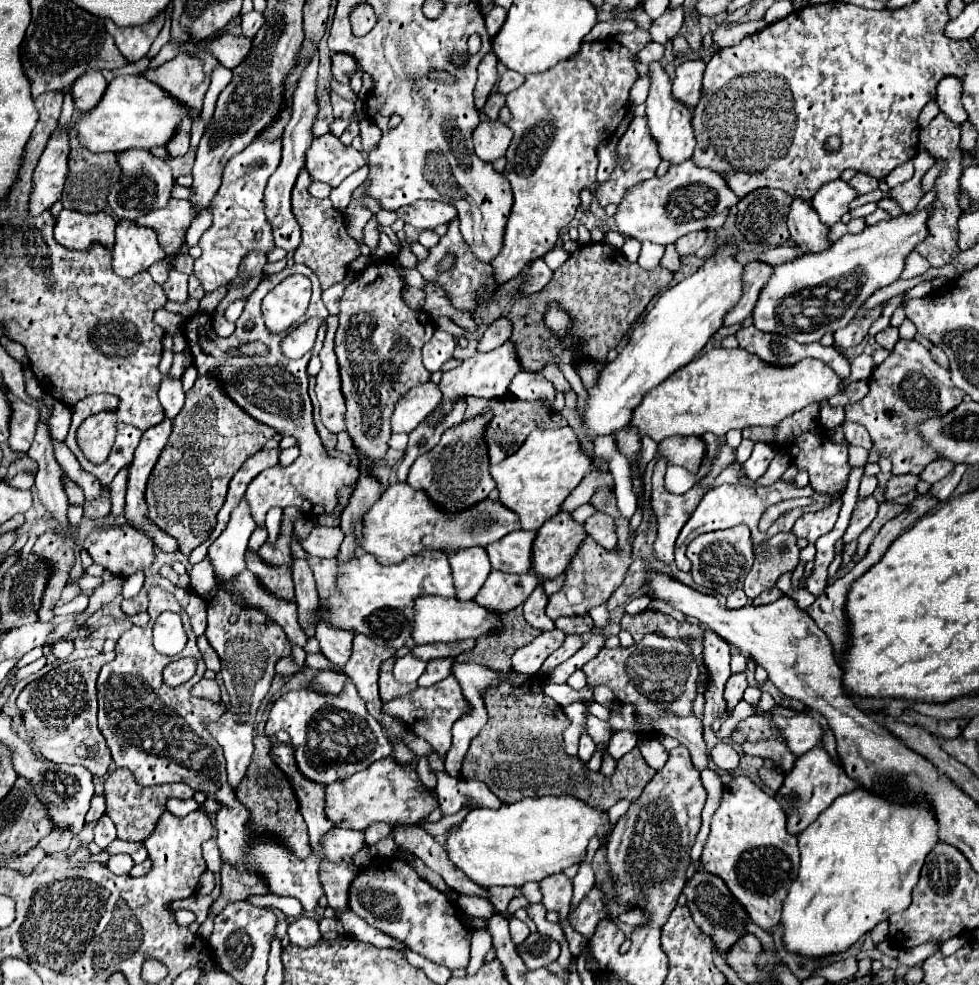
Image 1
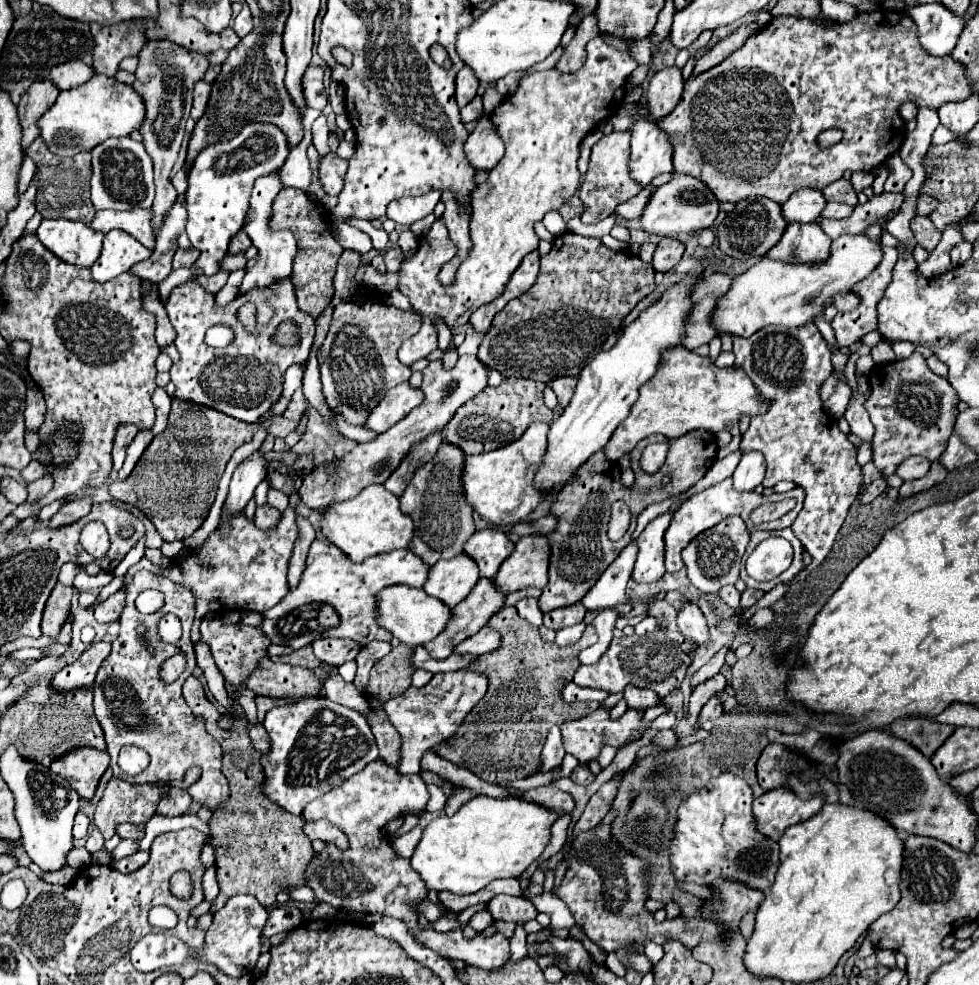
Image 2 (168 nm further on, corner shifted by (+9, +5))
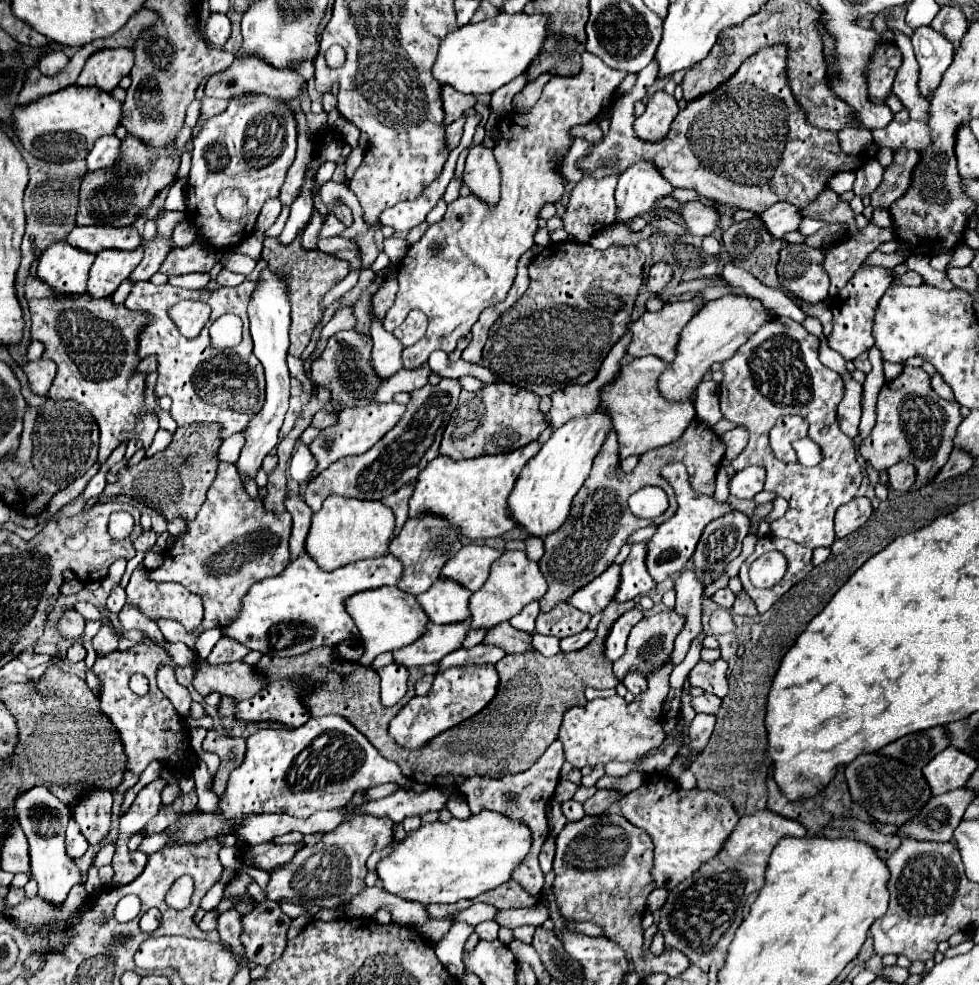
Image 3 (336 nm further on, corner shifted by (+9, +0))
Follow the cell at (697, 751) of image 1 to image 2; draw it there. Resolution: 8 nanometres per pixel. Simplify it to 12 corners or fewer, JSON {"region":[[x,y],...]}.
{"region":[[628,686],[622,696],[628,708],[646,710],[660,702],[648,688]]}

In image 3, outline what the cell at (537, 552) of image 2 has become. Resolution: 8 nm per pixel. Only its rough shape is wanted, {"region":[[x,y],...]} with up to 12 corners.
{"region":[[504,551],[470,597],[470,629],[510,621],[546,593],[538,563]]}

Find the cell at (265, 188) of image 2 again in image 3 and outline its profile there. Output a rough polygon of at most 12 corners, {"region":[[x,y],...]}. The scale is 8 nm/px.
{"region":[[262,271],[248,305],[266,403],[246,425],[238,471],[254,477],[288,411],[290,305]]}

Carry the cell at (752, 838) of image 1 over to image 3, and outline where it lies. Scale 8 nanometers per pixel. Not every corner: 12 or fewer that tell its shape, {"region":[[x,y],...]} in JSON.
{"region":[[648,773],[618,805],[674,889],[740,819],[726,797]]}

